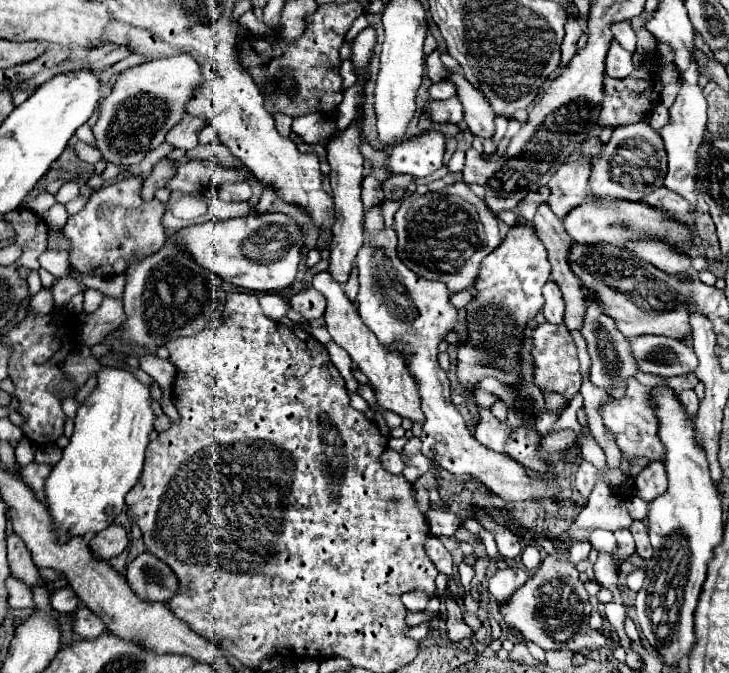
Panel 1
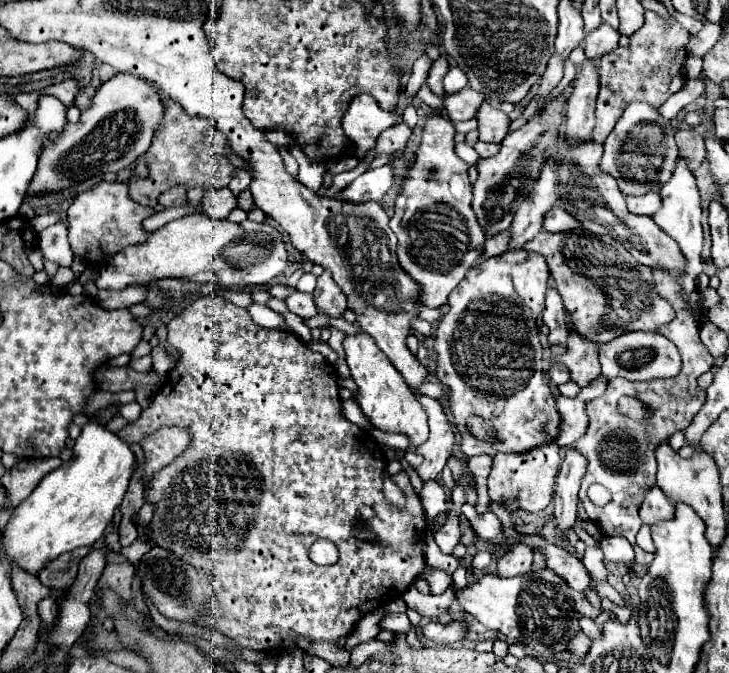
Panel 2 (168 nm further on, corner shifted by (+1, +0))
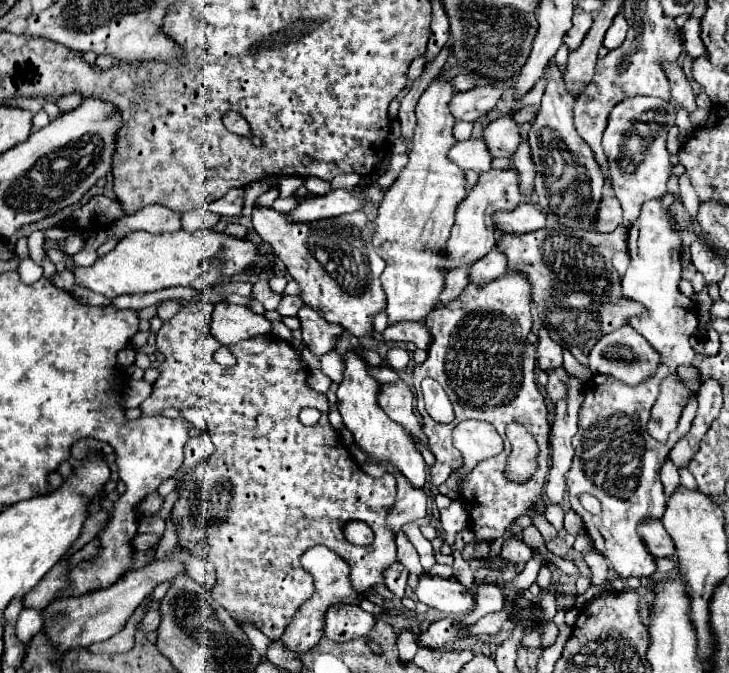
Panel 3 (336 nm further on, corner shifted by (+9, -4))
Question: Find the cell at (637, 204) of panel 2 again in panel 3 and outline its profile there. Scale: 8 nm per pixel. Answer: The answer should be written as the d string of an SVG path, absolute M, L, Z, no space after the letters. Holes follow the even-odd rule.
M607 192L603 194L597 216L593 220L593 230L595 232L613 232L621 224L621 204L615 196L609 196Z

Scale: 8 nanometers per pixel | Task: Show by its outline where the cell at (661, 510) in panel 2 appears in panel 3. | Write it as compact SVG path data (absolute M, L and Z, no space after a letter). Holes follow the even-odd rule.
M647 520L641 524L641 536L645 540L645 546L653 556L657 558L673 558L675 556L675 544L671 536L665 532L663 524L657 520Z

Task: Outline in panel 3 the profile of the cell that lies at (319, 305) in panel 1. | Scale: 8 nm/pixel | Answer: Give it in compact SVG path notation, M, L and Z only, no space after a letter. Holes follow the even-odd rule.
M283 296L277 306L277 312L281 316L297 316L301 306L303 306L303 300L299 296Z

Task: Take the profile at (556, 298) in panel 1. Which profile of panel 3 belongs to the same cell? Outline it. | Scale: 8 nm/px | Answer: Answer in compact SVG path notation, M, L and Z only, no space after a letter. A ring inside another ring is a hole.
M543 328L539 330L539 344L537 344L537 366L543 372L549 372L553 368L561 368L563 366L563 348L553 342Z

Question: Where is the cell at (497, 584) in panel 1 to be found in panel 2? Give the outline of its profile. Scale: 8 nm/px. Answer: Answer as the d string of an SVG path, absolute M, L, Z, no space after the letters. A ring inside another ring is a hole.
M517 542L517 544L513 544L513 548L507 554L503 554L497 560L497 576L499 578L521 576L531 570L531 562L533 562L533 550L529 546L523 546Z

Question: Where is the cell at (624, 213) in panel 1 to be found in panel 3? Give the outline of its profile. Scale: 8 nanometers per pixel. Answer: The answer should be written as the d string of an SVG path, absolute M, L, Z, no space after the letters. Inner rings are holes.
M523 202L509 212L495 212L493 222L495 222L495 228L501 232L525 234L525 232L533 232L537 228L543 228L545 214L541 210L537 210L535 204Z

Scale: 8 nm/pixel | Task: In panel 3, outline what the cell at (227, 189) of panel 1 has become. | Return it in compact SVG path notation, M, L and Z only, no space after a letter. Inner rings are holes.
M197 208L189 210L181 216L181 228L187 232L197 232L197 230L209 230L219 222L219 216L209 212L207 208Z

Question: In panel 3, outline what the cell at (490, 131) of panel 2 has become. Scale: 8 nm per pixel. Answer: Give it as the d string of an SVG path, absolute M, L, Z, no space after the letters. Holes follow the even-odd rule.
M497 118L493 120L485 132L483 132L489 152L497 158L511 158L517 152L517 146L521 144L521 134L519 126L515 124L513 118Z

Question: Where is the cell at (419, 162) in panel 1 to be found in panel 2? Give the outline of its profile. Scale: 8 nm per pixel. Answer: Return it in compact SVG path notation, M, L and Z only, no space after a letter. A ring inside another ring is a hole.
M385 164L381 168L367 170L359 178L355 178L341 194L339 198L351 200L351 202L367 202L367 200L381 200L393 186L395 182L395 172L393 164Z

